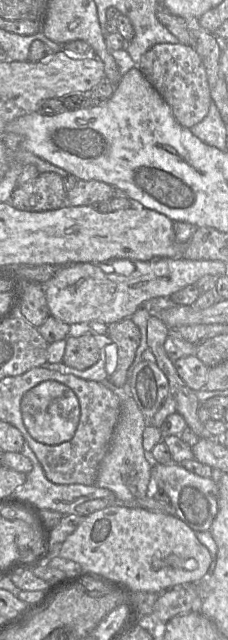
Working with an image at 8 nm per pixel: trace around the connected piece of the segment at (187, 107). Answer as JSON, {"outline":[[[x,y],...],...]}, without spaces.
{"outline":[[[156,44],[137,64],[139,70],[170,106],[177,122],[188,129],[202,122],[212,103],[206,70],[193,47],[184,44]]]}

